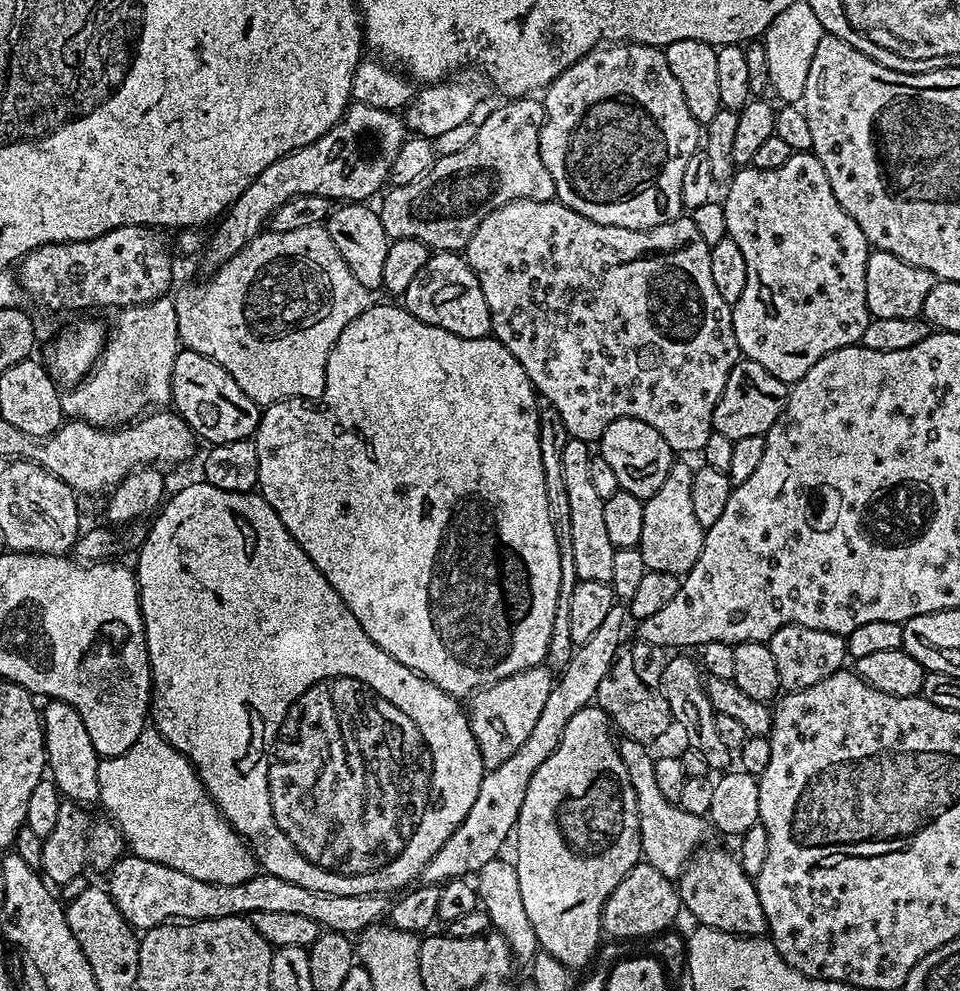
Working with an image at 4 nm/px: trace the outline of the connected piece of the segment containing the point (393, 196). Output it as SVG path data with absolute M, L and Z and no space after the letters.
M512 98L504 103L508 104L494 109L484 121L479 121L474 142L470 142L466 150L440 156L424 176L406 185L389 187L383 193L384 201L378 204L378 211L389 241L414 238L432 250L460 252L467 249L482 218L494 209L515 200L551 200L555 197L556 183L548 169L549 164L542 162L540 153L543 103L536 98Z

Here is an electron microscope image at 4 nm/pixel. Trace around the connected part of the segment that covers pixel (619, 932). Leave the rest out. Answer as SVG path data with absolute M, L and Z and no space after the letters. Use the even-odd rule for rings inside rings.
M646 862L636 864L618 882L614 894L604 907L602 914L601 929L612 936L617 936L620 940L632 940L635 936L644 936L651 938L659 933L667 932L673 927L676 915L682 912L682 903L680 895L677 892L677 885L671 880L667 880L662 873L654 870Z

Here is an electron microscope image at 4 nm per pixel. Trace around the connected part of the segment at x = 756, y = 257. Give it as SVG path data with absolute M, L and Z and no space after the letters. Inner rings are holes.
M793 151L790 162L783 166L778 166L778 170L758 170L751 166L744 166L733 175L727 185L728 197L723 197L724 213L726 214L726 226L728 227L728 237L734 242L738 242L738 247L742 249L742 258L746 258L746 290L742 290L742 298L732 305L732 325L734 326L734 338L740 347L740 355L745 360L758 362L774 378L778 378L783 384L793 385L801 380L826 354L830 354L839 348L849 348L852 344L860 344L864 338L864 331L870 319L868 302L866 296L866 268L868 266L868 254L870 245L866 234L862 234L862 226L842 210L838 198L834 198L834 190L830 190L830 178L826 178L826 170L822 162L811 151Z

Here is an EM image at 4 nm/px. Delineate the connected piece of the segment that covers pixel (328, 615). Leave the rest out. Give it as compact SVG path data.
M199 482L200 484L188 484L181 492L176 492L167 497L166 503L155 513L154 519L151 521L150 527L147 529L147 536L144 543L138 549L136 564L134 563L134 571L136 573L136 585L140 591L140 613L144 619L144 633L146 634L146 646L148 647L148 661L152 667L152 699L150 701L150 720L156 731L161 732L165 740L170 742L170 746L174 746L196 768L196 773L200 776L200 780L204 783L208 793L223 812L224 816L234 826L239 826L238 831L241 836L251 837L252 828L248 824L273 824L278 831L284 835L284 840L288 843L288 848L256 848L254 855L258 861L259 867L265 873L277 875L278 878L286 879L287 882L297 883L298 886L308 887L312 891L325 892L332 895L354 895L357 898L363 896L372 896L375 892L396 892L407 889L412 883L411 880L419 881L421 872L430 862L438 850L441 850L443 843L450 838L458 829L460 823L466 818L470 812L470 808L474 806L475 798L478 796L479 786L482 785L486 769L482 762L482 754L478 742L472 733L472 727L468 721L468 713L462 707L461 701L444 692L438 686L434 686L434 682L430 682L425 676L420 676L414 670L410 670L406 666L402 666L402 662L398 662L394 658L390 658L390 654L386 654L386 650L382 650L371 640L366 634L366 630L362 630L360 620L354 618L354 614L346 606L346 602L342 602L342 598L334 590L334 586L330 586L330 582L318 570L318 566L314 566L314 562L310 562L310 558L302 550L302 546L298 546L298 542L294 542L294 538L286 530L286 526L282 526L282 522L278 518L278 514L274 514L274 510L264 497L252 492L231 492L230 490L218 490L218 486L207 482Z

